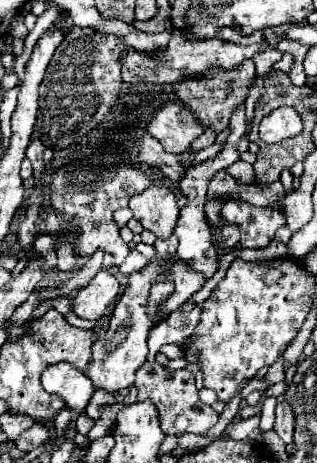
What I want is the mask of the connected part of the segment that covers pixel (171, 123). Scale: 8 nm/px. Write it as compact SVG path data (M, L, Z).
M163 103L145 125L167 153L183 153L203 133L195 115L179 103Z

